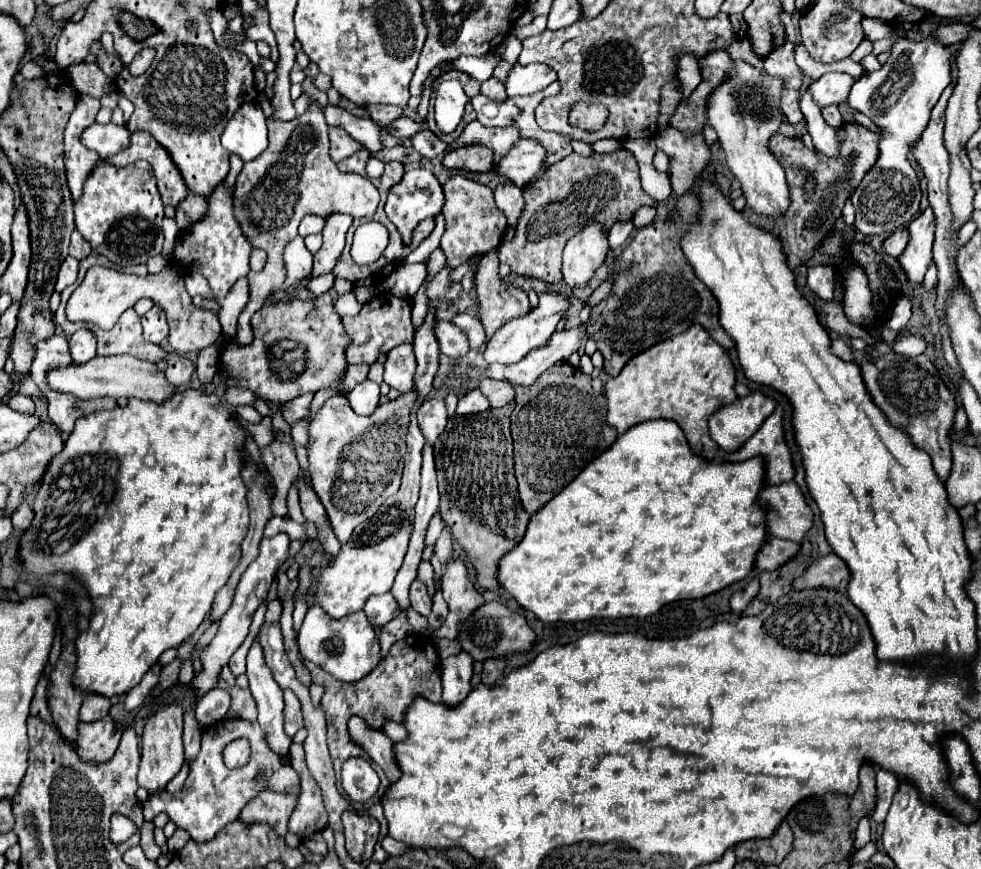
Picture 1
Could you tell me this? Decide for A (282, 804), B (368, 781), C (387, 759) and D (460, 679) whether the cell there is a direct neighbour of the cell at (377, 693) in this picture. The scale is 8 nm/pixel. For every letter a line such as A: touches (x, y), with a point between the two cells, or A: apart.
A: apart
B: touches (350, 756)
C: touches (352, 736)
D: touches (440, 681)

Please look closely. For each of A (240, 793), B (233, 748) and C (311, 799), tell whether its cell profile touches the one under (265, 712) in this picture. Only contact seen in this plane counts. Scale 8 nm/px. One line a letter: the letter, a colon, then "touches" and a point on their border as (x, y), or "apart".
A: touches (269, 744)
B: apart
C: touches (288, 751)

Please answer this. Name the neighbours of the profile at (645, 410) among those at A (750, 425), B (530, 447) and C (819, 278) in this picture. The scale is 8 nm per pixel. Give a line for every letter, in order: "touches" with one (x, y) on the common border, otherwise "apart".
A: touches (708, 428)
B: touches (605, 415)
C: apart

